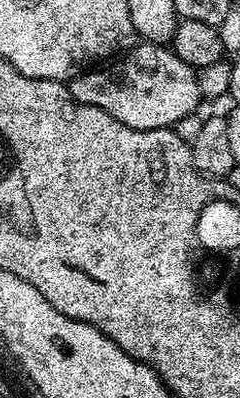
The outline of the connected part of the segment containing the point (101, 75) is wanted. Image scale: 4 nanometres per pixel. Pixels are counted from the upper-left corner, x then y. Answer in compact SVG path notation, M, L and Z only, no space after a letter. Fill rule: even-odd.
M144 41L131 47L118 60L108 61L98 68L88 68L77 74L70 79L69 85L76 102L101 108L109 112L109 116L121 120L121 124L138 130L166 130L174 127L175 123L193 112L191 94L199 94L199 80L193 76L192 66L185 64L185 60L181 60L166 45Z

